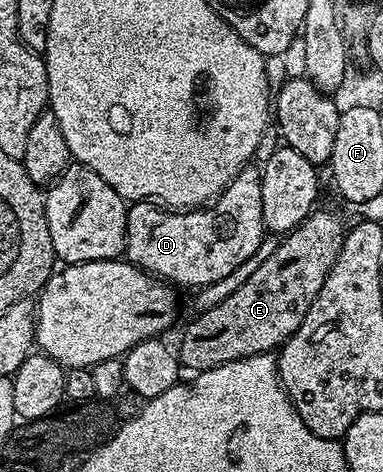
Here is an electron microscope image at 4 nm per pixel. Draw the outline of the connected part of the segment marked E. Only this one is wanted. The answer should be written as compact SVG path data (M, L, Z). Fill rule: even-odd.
M317 208L306 220L290 231L278 246L229 298L196 315L177 346L180 365L191 372L212 370L222 363L235 362L251 355L272 353L282 347L300 327L325 276L340 254L346 234L340 218L333 212Z

